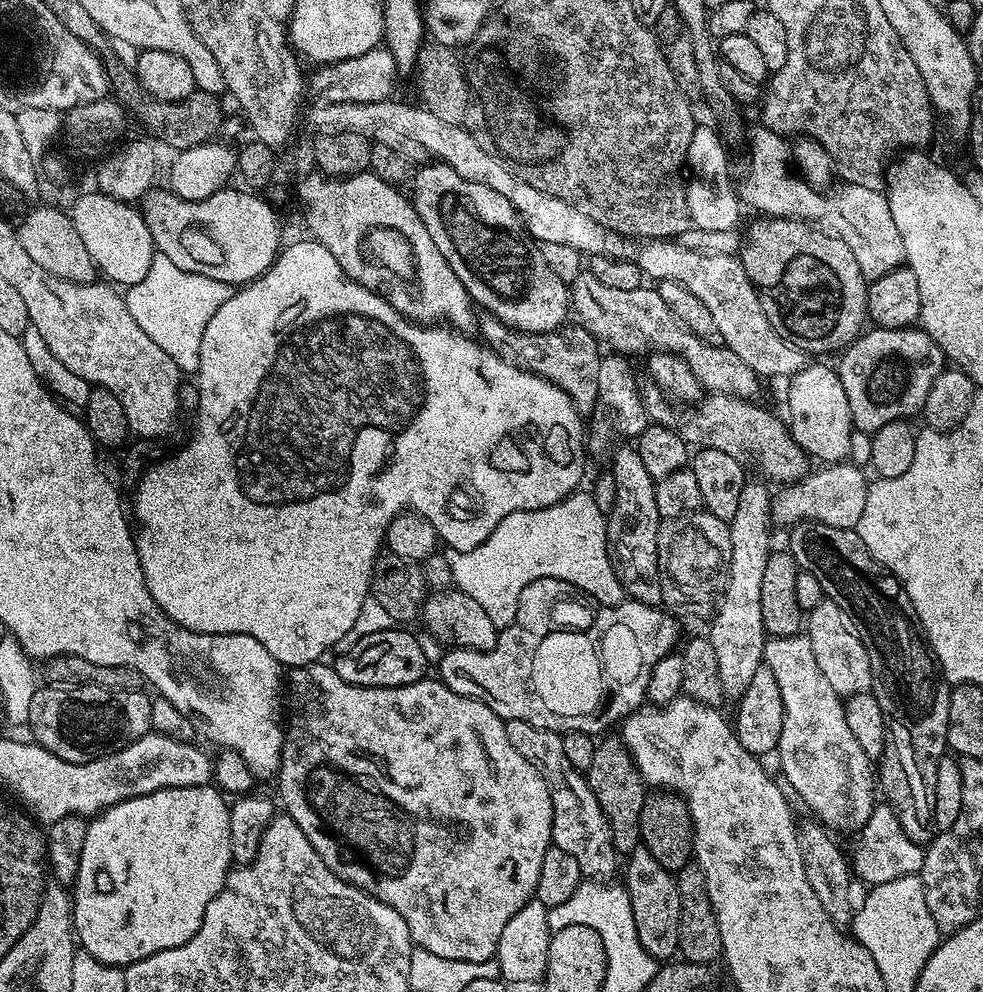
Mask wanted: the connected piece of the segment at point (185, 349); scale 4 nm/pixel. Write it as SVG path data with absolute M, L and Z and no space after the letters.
M158 256L150 262L146 278L123 293L123 300L130 316L146 332L150 341L169 355L179 371L196 374L200 370L202 334L225 296L225 285L205 276L184 272L174 266L170 258Z

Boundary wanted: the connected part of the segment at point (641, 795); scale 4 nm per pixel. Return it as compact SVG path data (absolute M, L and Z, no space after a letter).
M608 734L597 743L594 758L590 760L586 771L586 779L598 798L602 810L608 815L608 825L612 830L612 845L617 853L635 853L641 847L640 815L646 799L646 781L636 768L636 759L625 746L619 735Z

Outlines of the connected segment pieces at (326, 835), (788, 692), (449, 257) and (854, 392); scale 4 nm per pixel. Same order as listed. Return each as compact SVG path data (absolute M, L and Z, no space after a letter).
M331 663L302 664L291 669L286 676L286 708L292 713L286 716L284 745L280 751L280 800L283 811L306 834L310 846L326 862L335 876L340 876L367 896L381 900L386 906L398 910L412 935L415 947L430 950L438 958L450 958L458 962L486 962L496 955L498 938L506 922L522 910L536 895L538 874L542 874L542 858L552 843L552 789L541 769L537 768L514 746L508 737L508 726L486 702L473 696L454 694L439 678L425 678L410 686L397 688L363 688L346 682Z
M807 635L769 639L763 663L774 674L778 690L782 690L784 721L778 757L785 778L829 829L863 825L871 818L874 807L874 764L866 750L858 746L858 738L854 738L846 722L845 701L823 676Z
M432 162L424 169L420 168L411 181L411 203L414 205L420 220L430 230L430 238L434 238L434 246L446 258L446 262L458 274L462 286L477 305L480 304L485 313L501 320L506 327L516 329L517 332L542 333L555 332L564 323L568 312L570 316L570 288L558 278L550 284L544 270L538 270L538 265L529 266L528 258L524 256L524 244L529 237L520 229L521 217L516 208L502 194L490 190L478 182L470 182L459 177L458 174L443 162Z
M919 327L877 328L852 341L839 357L838 373L850 406L852 427L876 433L896 421L907 421L923 409L934 378L946 367L946 357L928 333Z

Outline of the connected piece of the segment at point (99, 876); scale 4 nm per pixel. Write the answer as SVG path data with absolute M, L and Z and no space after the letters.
M215 787L202 788L163 788L145 796L135 796L124 800L112 808L106 808L95 818L87 821L88 829L82 842L82 854L76 867L76 879L70 888L70 905L72 907L72 931L87 955L98 962L113 966L127 966L146 958L155 952L170 950L174 946L182 946L202 926L202 918L206 914L206 906L220 891L224 880L228 877L234 861L230 850L230 818L228 817L229 801Z

